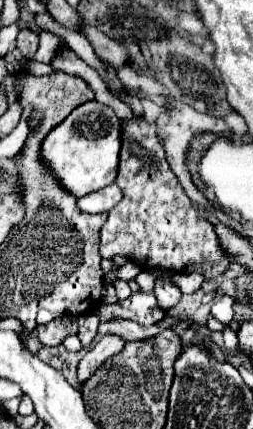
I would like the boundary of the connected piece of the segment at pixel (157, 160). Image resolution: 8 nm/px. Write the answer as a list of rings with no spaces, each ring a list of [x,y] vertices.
[[[143,117],[121,121],[121,153],[115,183],[123,191],[123,201],[109,211],[109,219],[101,229],[103,259],[121,255],[141,267],[141,271],[167,269],[175,273],[201,273],[207,281],[229,269],[231,259],[223,255],[213,225],[199,213],[171,171],[163,145],[157,139],[155,123]]]

